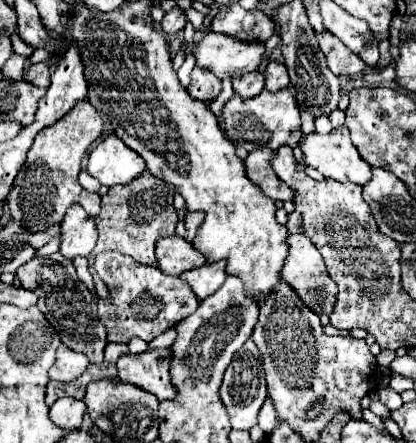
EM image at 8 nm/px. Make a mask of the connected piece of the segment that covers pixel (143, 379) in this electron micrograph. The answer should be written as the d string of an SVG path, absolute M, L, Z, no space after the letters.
M171 346L145 350L143 354L125 354L115 364L119 372L117 376L123 382L145 388L159 400L173 400L177 388L173 388L173 382L169 380L171 358L173 358Z

